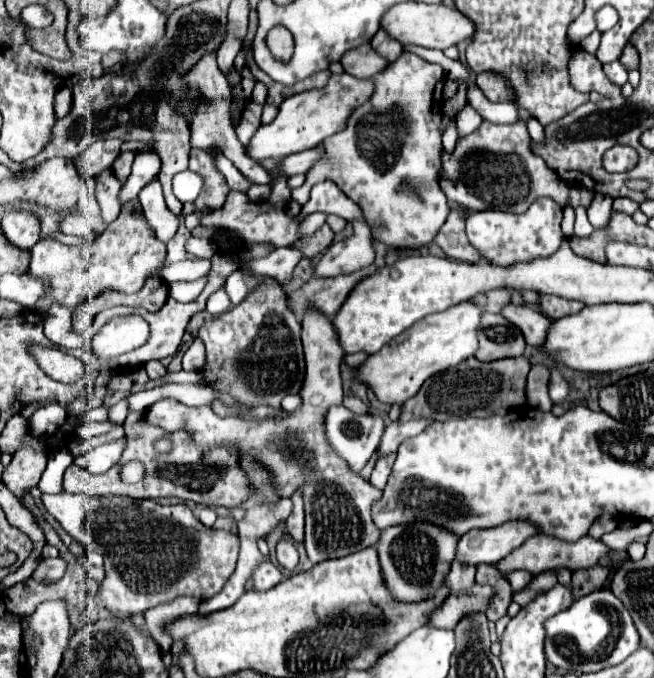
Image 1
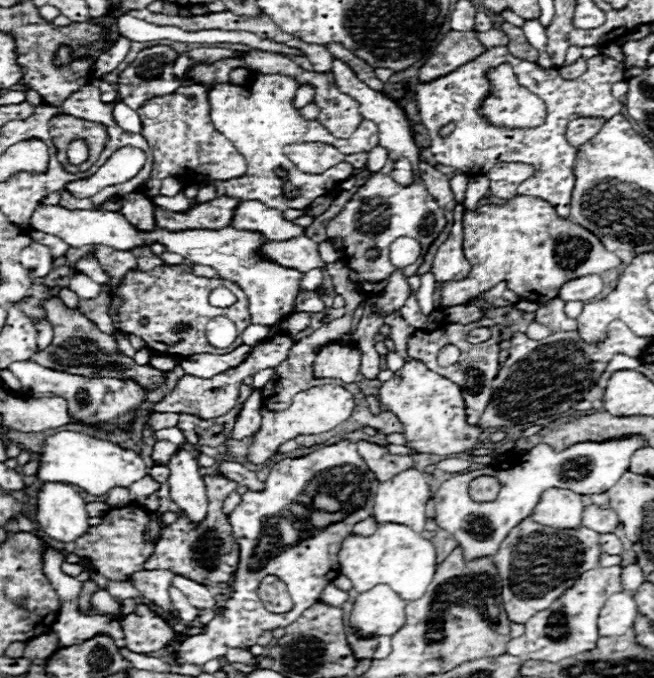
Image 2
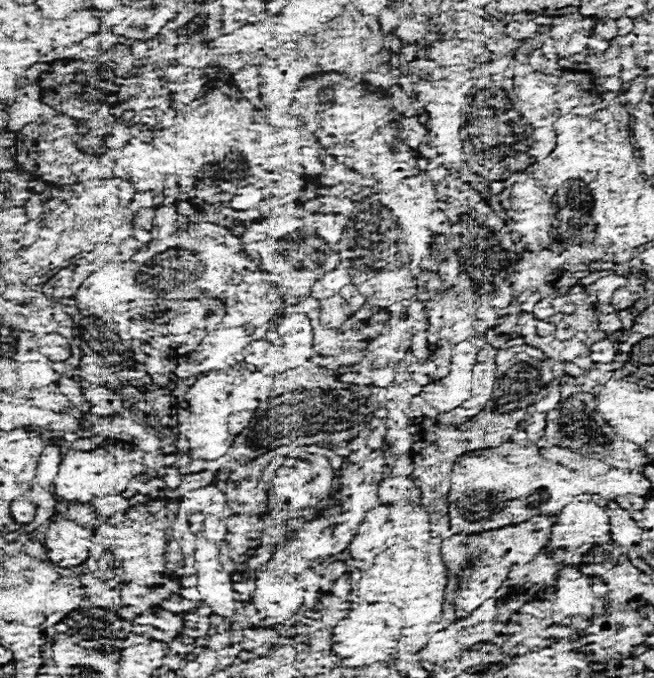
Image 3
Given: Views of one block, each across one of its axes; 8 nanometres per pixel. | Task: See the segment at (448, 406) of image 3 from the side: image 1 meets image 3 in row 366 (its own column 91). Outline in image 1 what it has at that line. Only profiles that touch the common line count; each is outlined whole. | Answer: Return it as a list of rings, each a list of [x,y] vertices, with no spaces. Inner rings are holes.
[[[126,436],[112,440],[108,444],[102,444],[86,454],[80,454],[74,458],[74,464],[86,468],[92,474],[104,474],[106,470],[110,470],[114,464],[118,464],[122,452],[126,448]]]

